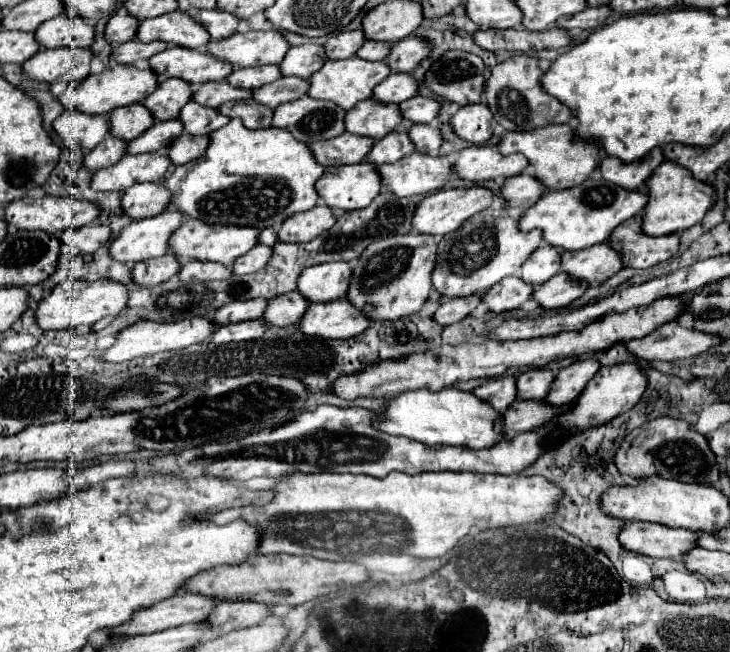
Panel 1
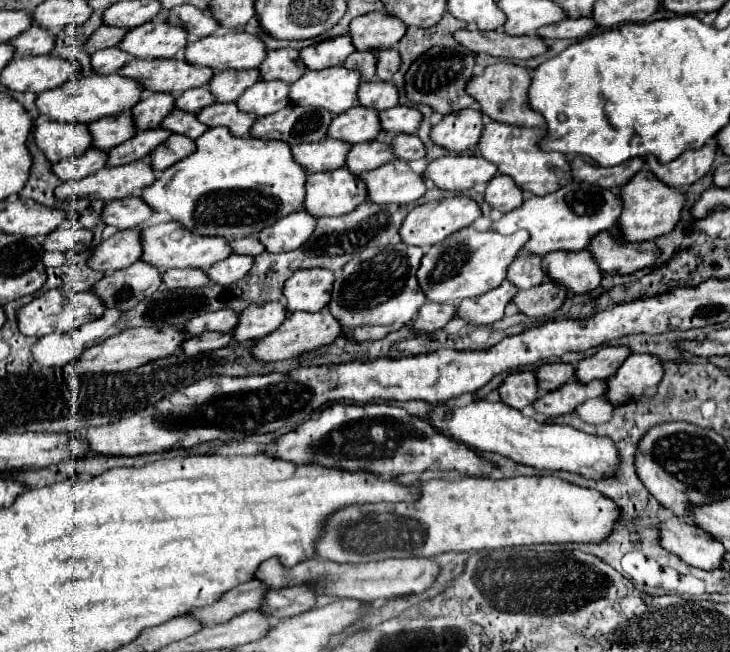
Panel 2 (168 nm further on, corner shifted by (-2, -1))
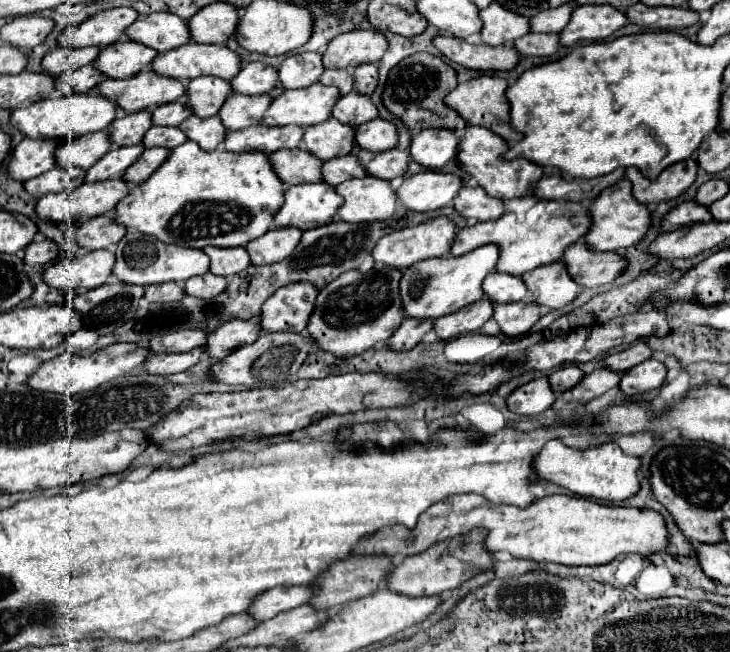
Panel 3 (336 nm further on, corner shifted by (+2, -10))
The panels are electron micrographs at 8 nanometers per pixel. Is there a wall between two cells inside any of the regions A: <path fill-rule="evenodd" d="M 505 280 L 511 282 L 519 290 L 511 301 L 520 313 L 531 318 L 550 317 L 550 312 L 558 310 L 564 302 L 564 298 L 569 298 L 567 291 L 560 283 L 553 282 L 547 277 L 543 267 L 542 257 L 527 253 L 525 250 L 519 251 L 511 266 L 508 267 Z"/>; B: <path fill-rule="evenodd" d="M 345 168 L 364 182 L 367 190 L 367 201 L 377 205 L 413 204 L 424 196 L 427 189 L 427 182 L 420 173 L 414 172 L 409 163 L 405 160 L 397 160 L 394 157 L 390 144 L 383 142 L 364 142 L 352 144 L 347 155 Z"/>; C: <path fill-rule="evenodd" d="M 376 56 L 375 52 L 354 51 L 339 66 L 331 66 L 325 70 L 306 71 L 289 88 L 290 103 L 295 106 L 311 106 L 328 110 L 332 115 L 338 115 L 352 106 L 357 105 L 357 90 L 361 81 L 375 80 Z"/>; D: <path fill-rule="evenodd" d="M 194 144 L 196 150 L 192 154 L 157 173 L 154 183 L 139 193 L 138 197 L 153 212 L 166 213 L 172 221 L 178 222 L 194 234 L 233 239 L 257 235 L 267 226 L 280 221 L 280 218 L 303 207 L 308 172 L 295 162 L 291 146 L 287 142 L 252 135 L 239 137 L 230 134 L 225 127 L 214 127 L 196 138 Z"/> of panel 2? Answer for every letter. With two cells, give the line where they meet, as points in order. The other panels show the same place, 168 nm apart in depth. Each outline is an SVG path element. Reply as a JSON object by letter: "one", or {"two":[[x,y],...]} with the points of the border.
{"A":{"two":[[548,278],[537,285],[519,291]]},"B":{"two":[[395,159],[386,161],[374,169],[366,170],[357,175]]},"C":{"two":[[340,65],[357,70],[362,79]]},"D":"one"}

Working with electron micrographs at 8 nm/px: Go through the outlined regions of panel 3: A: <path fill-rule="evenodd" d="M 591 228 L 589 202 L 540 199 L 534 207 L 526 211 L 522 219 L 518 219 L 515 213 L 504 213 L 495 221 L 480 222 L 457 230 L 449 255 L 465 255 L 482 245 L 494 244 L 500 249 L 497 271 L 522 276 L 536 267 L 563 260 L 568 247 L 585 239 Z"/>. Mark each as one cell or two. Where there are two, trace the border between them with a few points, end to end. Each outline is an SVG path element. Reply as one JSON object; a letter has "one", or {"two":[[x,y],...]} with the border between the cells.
{"A":"one"}

